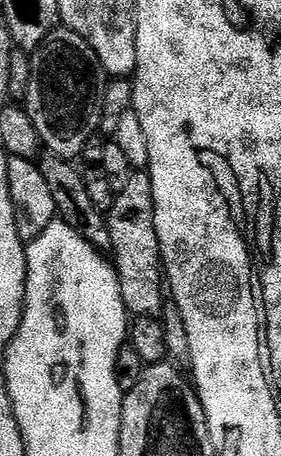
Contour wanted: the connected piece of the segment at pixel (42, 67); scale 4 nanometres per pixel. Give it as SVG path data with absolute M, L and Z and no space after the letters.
M57 26L31 53L30 59L32 77L26 97L30 122L34 122L41 145L51 155L75 161L83 157L86 142L91 136L97 135L100 126L102 79L96 57L82 37L68 28Z

